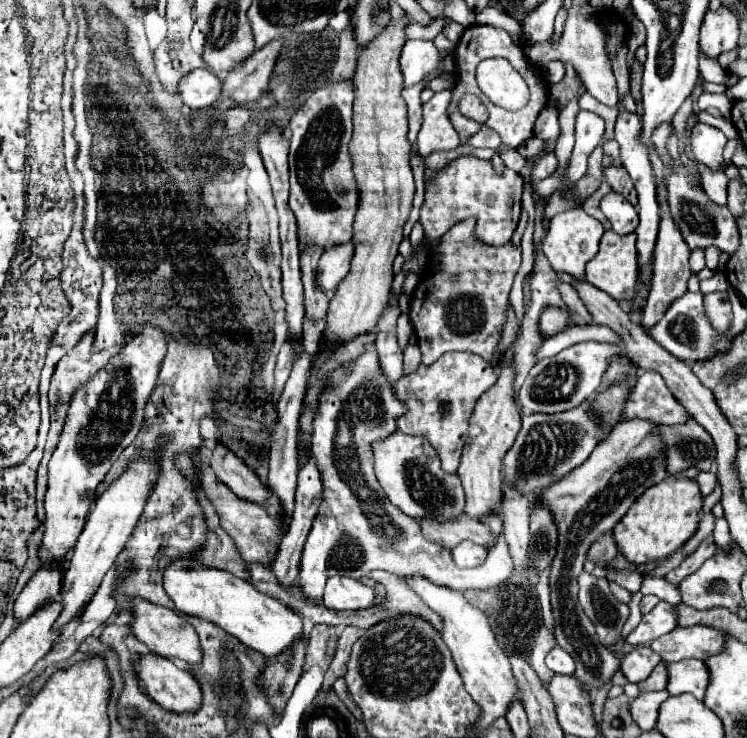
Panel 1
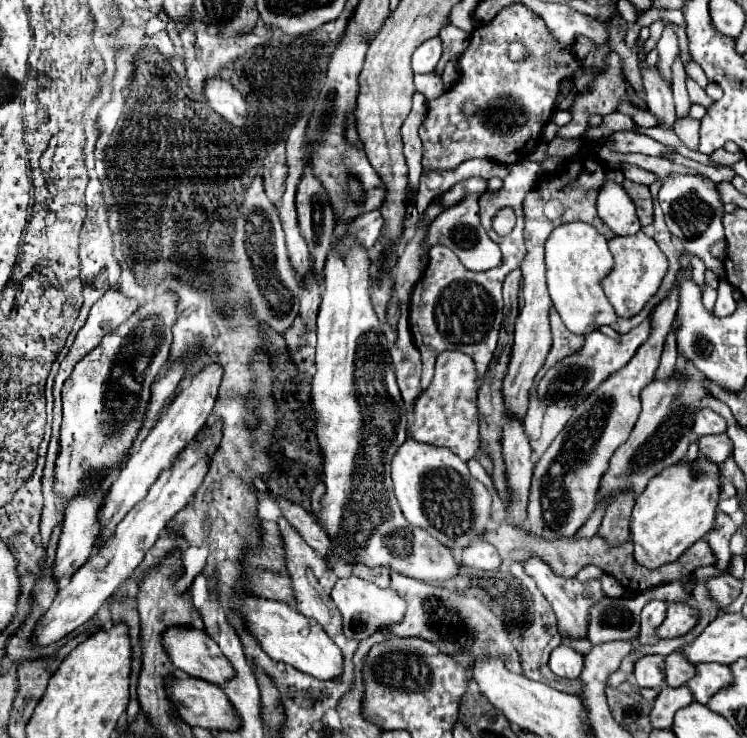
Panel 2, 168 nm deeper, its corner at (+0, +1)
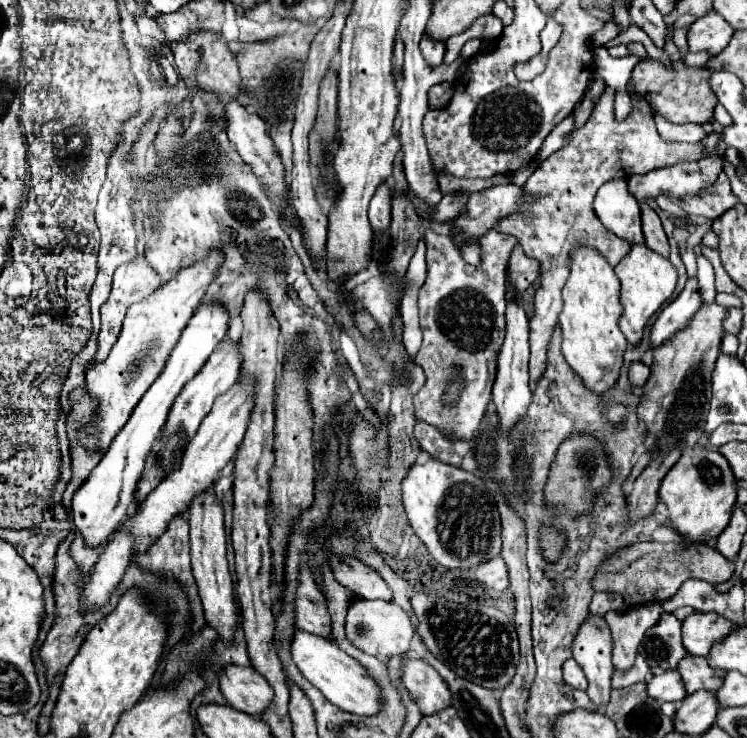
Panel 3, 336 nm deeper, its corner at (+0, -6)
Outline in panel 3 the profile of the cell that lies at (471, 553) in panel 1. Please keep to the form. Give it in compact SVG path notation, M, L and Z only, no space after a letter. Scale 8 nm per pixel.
M497 556L493 560L487 560L485 564L479 564L473 570L473 574L481 584L485 584L485 586L489 586L489 588L493 588L497 592L501 592L501 590L505 590L509 586L507 568L505 568L505 562L503 562L501 556Z

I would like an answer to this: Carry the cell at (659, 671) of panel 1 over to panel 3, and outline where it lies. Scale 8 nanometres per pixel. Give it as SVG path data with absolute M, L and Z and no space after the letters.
M687 654L687 656L677 664L677 672L679 672L681 678L683 678L683 684L685 684L687 694L697 692L699 688L715 692L715 690L721 686L721 680L723 680L723 676L725 676L723 670L711 668L711 666L707 664L707 658L703 658L703 656L691 656L691 654Z

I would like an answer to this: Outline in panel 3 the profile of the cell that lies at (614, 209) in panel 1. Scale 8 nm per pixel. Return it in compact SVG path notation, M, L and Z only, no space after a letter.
M625 178L609 180L603 184L595 196L593 206L597 218L609 232L631 244L643 242L639 202L627 192Z

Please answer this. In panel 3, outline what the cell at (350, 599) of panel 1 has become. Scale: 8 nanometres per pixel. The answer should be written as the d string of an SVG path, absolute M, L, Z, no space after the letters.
M353 598L345 616L345 634L349 642L359 650L377 658L387 658L387 656L405 656L405 652L411 648L409 644L415 630L411 626L409 614L395 602Z

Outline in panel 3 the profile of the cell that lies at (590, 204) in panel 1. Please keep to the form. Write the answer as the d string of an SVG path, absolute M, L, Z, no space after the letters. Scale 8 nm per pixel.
M607 88L601 98L595 102L595 108L591 112L591 118L587 120L587 124L579 130L573 130L563 148L557 150L555 154L551 154L547 160L543 160L539 164L539 168L529 176L529 180L521 186L525 188L525 192L537 192L537 196L541 196L541 200L537 200L537 204L533 204L535 208L529 208L529 212L515 212L513 216L505 216L505 220L500 220L494 227L495 230L506 234L513 234L519 238L525 256L533 258L539 262L539 288L535 292L533 298L533 316L529 318L529 346L531 346L531 362L529 362L529 386L531 390L537 388L537 382L541 380L547 364L547 344L553 336L553 330L557 326L557 316L563 308L563 300L561 300L561 288L569 276L569 264L565 258L565 252L571 250L571 246L575 244L589 244L593 248L597 248L611 266L619 264L619 260L631 250L629 242L623 242L621 238L617 238L613 232L605 230L605 226L599 222L599 218L595 216L593 210L593 198L599 190L599 186L603 186L605 182L613 180L615 176L631 176L631 174L643 174L643 172L651 172L655 168L663 168L663 166L671 166L679 160L697 160L701 146L697 144L685 144L685 142L667 142L661 138L661 134L655 128L655 120L653 114L649 110L649 106L641 100L641 98L631 98L633 100L633 110L631 114L623 120L617 122L613 118L613 88Z

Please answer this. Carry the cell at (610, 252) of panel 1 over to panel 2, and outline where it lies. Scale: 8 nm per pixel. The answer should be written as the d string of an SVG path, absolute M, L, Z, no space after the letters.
M643 231L629 235L629 237L615 237L613 241L609 241L609 249L615 257L615 267L613 267L613 273L609 273L609 277L605 277L603 289L605 289L609 303L613 305L615 313L617 313L617 317L629 319L629 317L635 317L645 307L645 303L657 293L657 289L667 273L669 263L667 263L665 253L655 243L655 239Z

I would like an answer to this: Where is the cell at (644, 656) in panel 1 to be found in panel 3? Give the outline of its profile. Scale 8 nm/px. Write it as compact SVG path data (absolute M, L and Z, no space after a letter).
M677 670L659 672L653 674L653 678L647 682L647 694L651 698L663 698L663 702L679 702L681 696L685 696L685 688L681 682L681 676Z

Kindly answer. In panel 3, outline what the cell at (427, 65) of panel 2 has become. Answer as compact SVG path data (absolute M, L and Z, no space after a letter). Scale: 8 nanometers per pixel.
M423 38L421 40L421 54L425 56L427 64L441 64L443 62L443 54L445 54L445 44L443 42L435 42L431 38Z

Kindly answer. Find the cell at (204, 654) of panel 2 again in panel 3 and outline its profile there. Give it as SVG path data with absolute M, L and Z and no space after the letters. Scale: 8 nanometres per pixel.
M229 664L217 676L219 690L225 696L227 704L241 712L261 714L273 698L271 686L263 676L253 672L253 668Z

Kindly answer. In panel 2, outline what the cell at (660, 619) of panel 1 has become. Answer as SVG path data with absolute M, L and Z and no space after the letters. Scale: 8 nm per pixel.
M669 603L665 625L661 625L661 629L657 629L657 635L661 639L681 637L699 623L699 617L701 617L699 611L685 603Z

